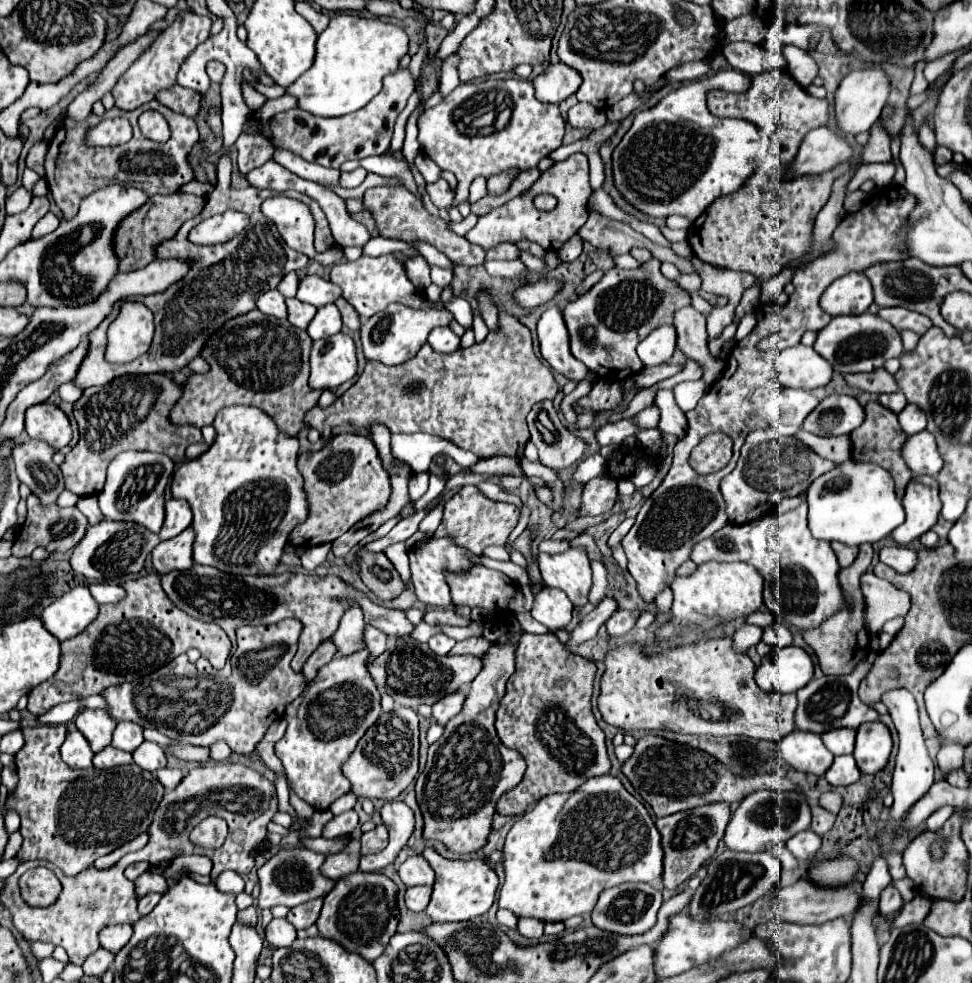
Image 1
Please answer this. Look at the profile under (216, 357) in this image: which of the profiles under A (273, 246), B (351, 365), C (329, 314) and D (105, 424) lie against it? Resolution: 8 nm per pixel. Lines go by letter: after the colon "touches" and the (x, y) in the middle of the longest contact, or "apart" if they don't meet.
A: touches (223, 325)
B: touches (310, 370)
C: touches (309, 335)
D: touches (179, 424)

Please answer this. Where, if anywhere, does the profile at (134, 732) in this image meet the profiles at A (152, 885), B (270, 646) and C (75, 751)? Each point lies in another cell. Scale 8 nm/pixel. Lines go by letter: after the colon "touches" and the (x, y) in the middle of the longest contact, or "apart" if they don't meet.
A: apart
B: touches (131, 722)
C: apart

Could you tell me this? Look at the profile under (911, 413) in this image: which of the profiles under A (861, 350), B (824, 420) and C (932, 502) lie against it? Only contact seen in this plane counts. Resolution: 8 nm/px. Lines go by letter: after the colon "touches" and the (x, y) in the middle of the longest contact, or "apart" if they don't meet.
A: apart
B: apart
C: apart

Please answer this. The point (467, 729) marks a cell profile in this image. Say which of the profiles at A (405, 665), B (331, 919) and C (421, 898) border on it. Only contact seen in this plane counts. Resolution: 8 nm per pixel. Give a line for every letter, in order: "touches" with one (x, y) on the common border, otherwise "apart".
A: touches (475, 676)
B: apart
C: apart

